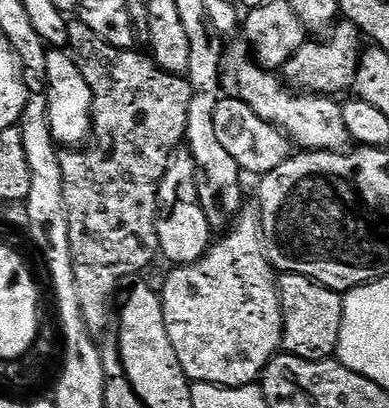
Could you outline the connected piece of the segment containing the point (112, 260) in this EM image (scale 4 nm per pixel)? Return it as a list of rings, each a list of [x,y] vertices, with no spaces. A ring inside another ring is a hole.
[[[79,18],[69,23],[66,48],[82,78],[86,78],[86,86],[90,86],[92,95],[92,130],[96,145],[83,150],[61,151],[60,165],[66,218],[70,222],[70,254],[74,262],[74,282],[78,286],[78,303],[82,305],[82,318],[88,331],[99,334],[107,326],[108,319],[109,324],[113,319],[112,295],[116,287],[143,273],[140,271],[150,267],[152,259],[157,259],[160,251],[156,229],[158,190],[166,174],[166,166],[185,143],[192,87],[183,75],[159,68],[151,55],[144,53],[143,56],[137,50],[115,48],[102,42],[102,38],[82,26]]]

